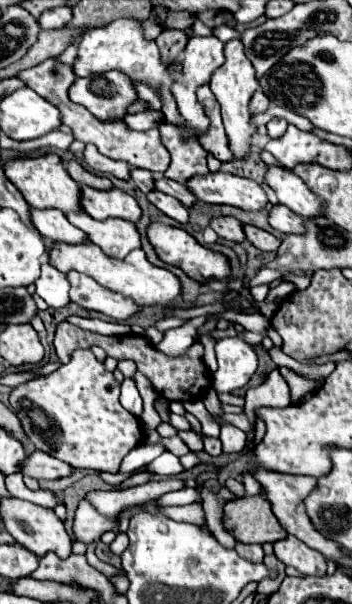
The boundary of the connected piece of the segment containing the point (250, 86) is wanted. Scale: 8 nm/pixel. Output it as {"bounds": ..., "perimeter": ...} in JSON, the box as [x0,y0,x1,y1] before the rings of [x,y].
{"bounds":[209,38,259,158],"perimeter":[[[233,38],[233,40],[229,40],[225,44],[225,62],[223,62],[223,66],[219,66],[215,70],[209,84],[211,84],[211,90],[213,90],[215,98],[217,98],[217,102],[221,104],[223,126],[225,126],[225,132],[227,132],[227,138],[229,138],[231,152],[237,158],[243,158],[249,152],[251,134],[255,132],[255,128],[249,122],[251,112],[249,112],[247,104],[249,104],[253,92],[259,88],[259,80],[257,80],[255,68],[251,66],[251,60],[247,60],[247,56],[245,56],[245,46],[243,46],[243,42],[239,38]]]}

